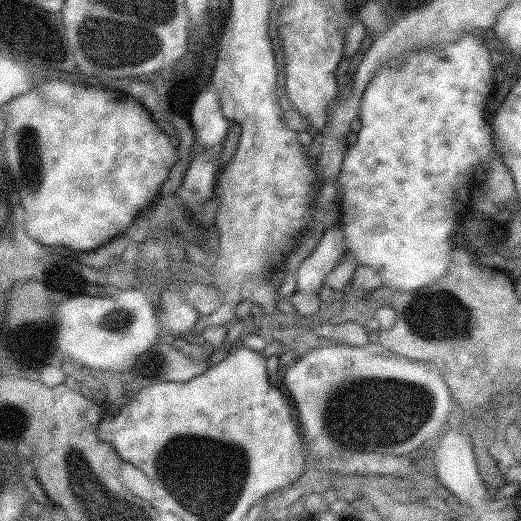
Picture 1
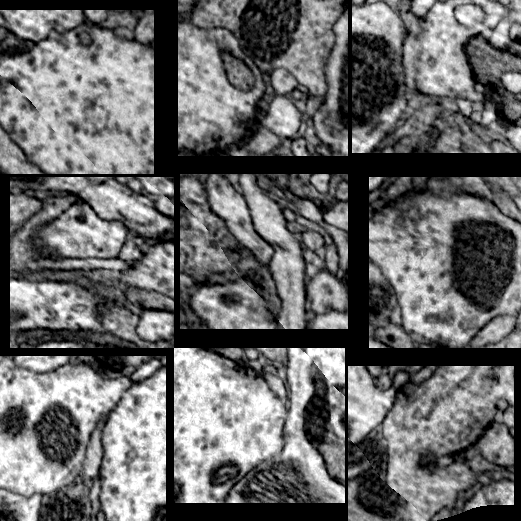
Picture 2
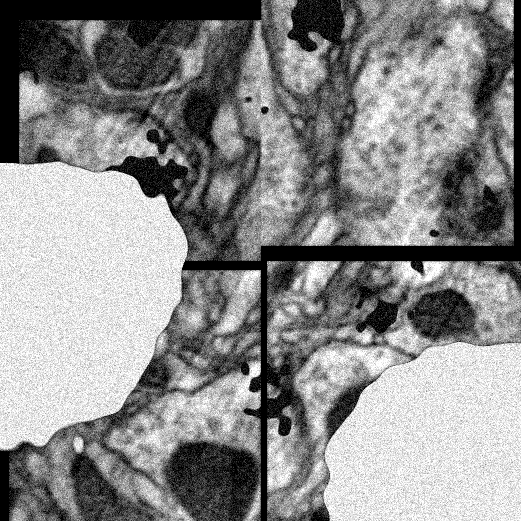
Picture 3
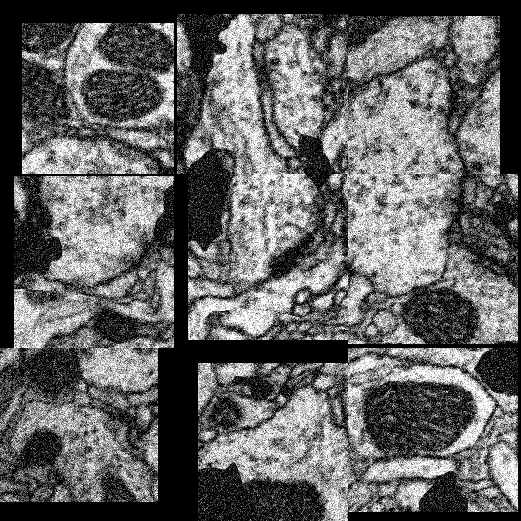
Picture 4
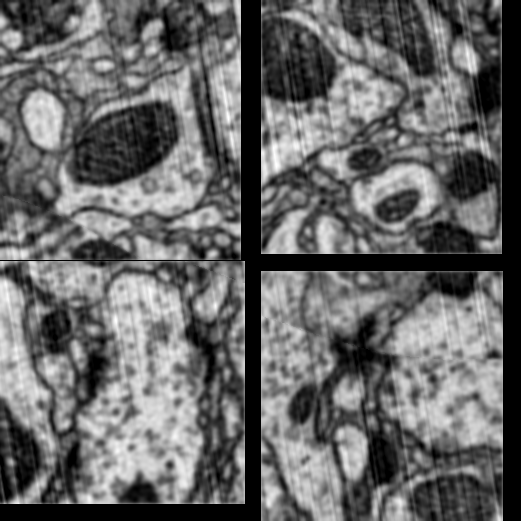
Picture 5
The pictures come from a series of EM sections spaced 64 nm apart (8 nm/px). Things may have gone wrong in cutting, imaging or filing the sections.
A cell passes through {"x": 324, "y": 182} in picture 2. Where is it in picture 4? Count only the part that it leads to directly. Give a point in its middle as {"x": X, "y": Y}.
{"x": 323, "y": 383}

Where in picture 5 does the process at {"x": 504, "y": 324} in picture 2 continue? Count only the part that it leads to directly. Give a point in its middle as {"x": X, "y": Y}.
{"x": 342, "y": 39}

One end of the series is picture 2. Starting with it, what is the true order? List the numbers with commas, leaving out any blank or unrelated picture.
2, 4, 1, 3, 5

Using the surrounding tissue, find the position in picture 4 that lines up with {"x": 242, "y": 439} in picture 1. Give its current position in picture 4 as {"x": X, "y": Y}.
{"x": 314, "y": 480}

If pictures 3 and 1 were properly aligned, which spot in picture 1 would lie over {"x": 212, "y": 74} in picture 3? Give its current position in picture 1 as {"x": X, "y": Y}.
{"x": 193, "y": 54}

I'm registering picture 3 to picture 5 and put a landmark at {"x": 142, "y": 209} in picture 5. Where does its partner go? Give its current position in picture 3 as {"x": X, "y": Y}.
{"x": 372, "y": 350}

